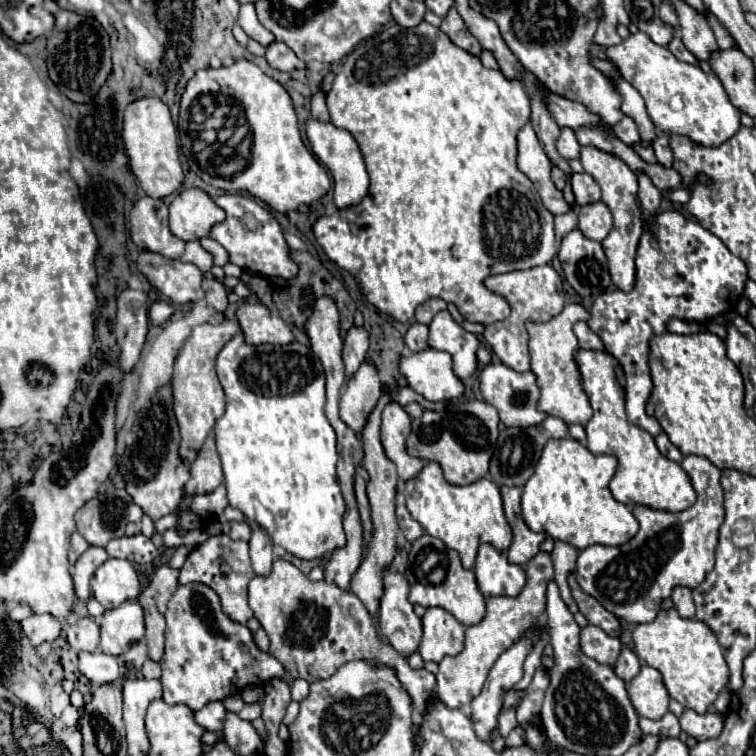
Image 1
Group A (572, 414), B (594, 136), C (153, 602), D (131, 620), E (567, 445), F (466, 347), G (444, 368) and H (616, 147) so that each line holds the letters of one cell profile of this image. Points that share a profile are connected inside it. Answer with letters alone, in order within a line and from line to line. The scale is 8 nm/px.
A
B H
C
D
E
F
G

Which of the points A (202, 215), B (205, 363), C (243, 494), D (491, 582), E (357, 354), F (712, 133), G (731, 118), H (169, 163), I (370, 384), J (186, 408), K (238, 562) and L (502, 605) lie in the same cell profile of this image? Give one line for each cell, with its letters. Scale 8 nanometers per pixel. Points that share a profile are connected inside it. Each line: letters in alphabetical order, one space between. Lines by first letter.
A
B J
C
D
E
F G
H
I
K
L

